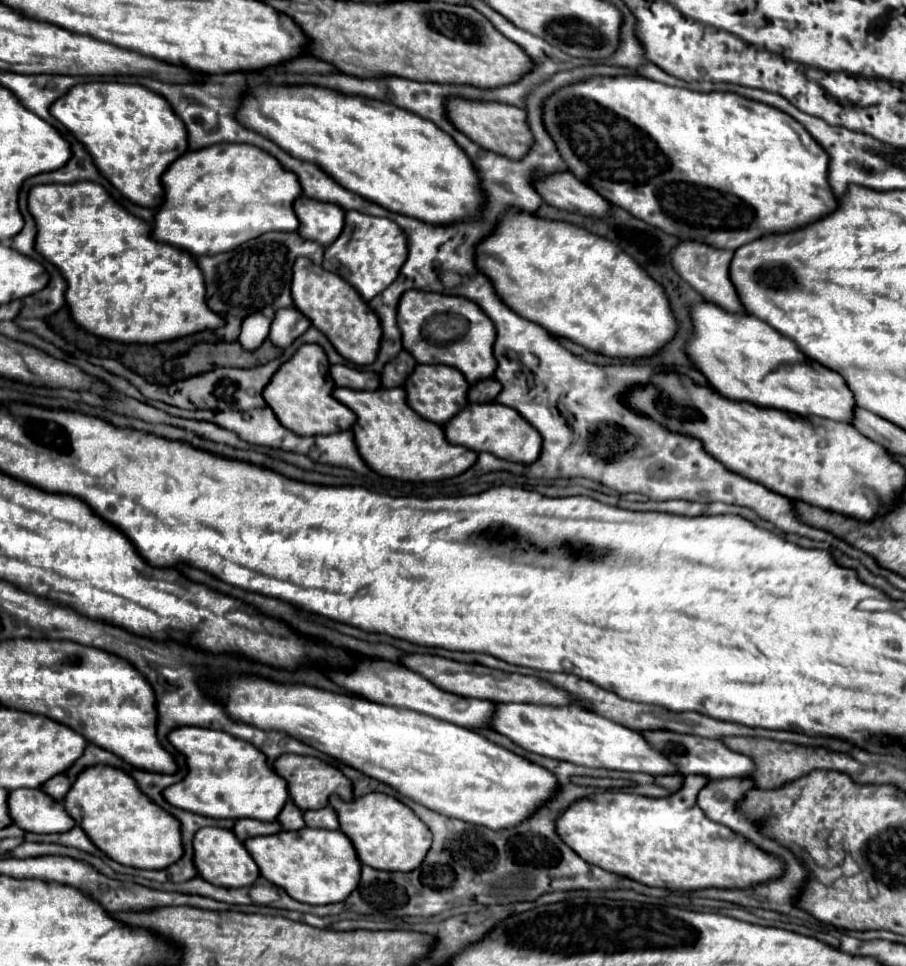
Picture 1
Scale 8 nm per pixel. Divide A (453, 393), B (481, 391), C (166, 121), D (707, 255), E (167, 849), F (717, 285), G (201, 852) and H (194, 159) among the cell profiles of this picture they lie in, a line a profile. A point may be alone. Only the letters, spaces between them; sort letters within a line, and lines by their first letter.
A
B
C
D F
E
G
H

